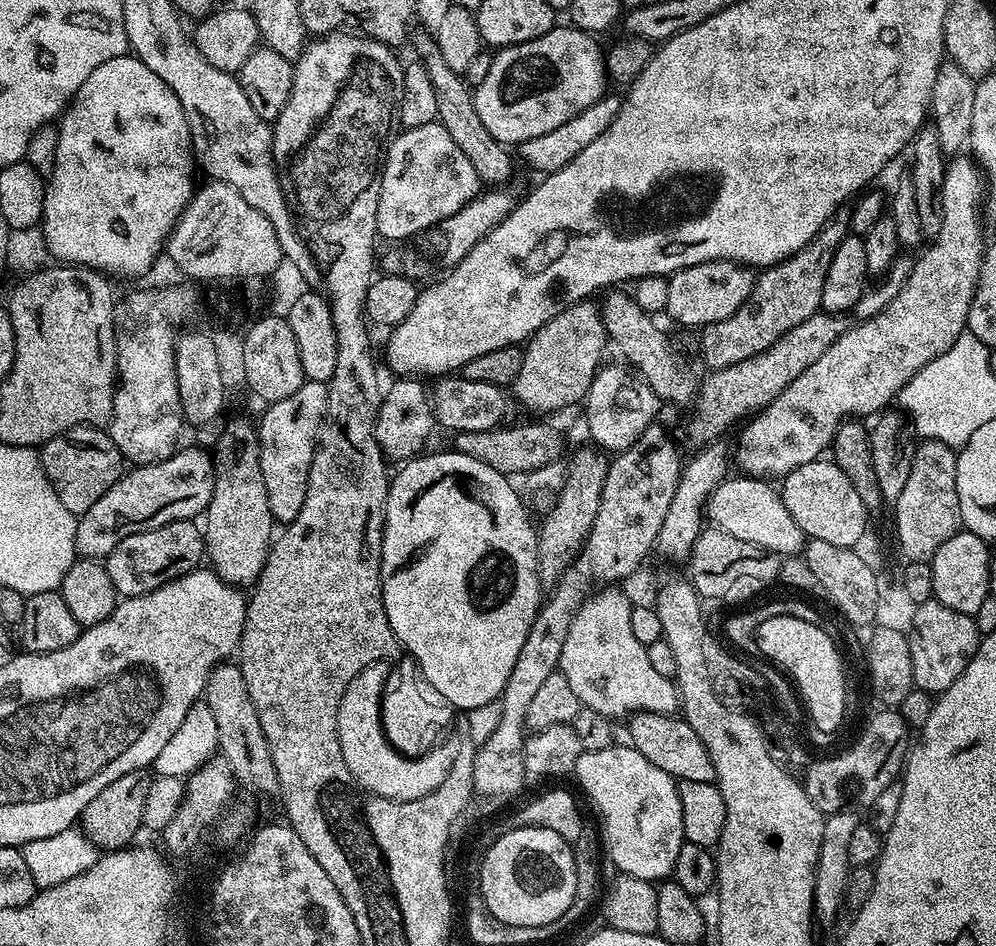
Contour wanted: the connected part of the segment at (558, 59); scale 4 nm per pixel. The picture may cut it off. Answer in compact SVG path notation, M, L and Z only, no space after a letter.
M554 26L546 34L534 38L530 42L515 44L509 48L501 48L492 56L490 74L475 85L474 99L478 118L482 118L482 126L490 130L490 134L505 146L519 146L530 138L538 138L542 134L550 134L550 130L558 130L562 122L570 122L586 106L598 102L605 95L606 69L605 53L596 45L597 37L590 32L583 32L575 26L560 28Z

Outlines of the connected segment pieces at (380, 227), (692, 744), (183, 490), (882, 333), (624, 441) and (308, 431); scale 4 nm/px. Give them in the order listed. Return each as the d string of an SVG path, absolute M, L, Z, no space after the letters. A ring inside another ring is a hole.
M438 122L417 128L404 128L401 133L396 141L393 139L387 145L382 165L382 190L378 198L376 230L383 239L385 236L388 240L404 240L407 236L419 237L427 233L450 218L450 214L462 210L462 206L482 188L474 166L470 166L470 158L466 158L466 154L458 150L458 142L454 142L454 138L450 138L450 134L446 134L446 130Z
M659 712L635 713L628 726L631 747L639 752L658 769L664 770L677 780L692 782L714 782L716 771L709 758L709 752L703 746L698 734L694 733L682 718Z
M191 446L183 452L183 450L177 450L172 453L169 460L163 460L157 464L141 464L133 467L131 470L125 471L121 475L118 482L114 482L114 486L110 486L110 490L106 490L106 494L102 494L102 498L98 498L98 502L94 502L94 506L90 506L90 510L86 510L81 516L78 517L76 522L76 549L81 557L89 560L100 560L106 558L114 550L114 546L118 546L118 542L122 542L122 538L130 538L130 534L138 534L142 530L154 530L158 526L166 526L166 522L174 522L175 520L190 520L200 515L207 509L210 498L212 497L212 491L214 490L214 478L216 477L216 469L214 467L214 460L211 455L204 448L199 446Z
M926 247L924 251L928 256L936 256L936 260L928 264L928 276L924 276L924 264L913 263L912 273L902 290L877 316L857 323L857 328L856 325L849 326L838 342L834 342L834 346L830 346L830 350L814 362L814 366L806 366L806 370L802 370L802 374L794 378L782 394L778 394L778 398L770 401L743 425L745 428L736 448L734 444L734 460L740 463L741 473L757 478L783 478L798 466L821 459L831 449L840 424L849 418L871 417L887 409L891 405L888 403L897 399L904 383L932 361L933 354L944 352L966 331L968 311L976 293L976 280L980 277L980 263L972 260L972 268L968 268L968 260L944 260L948 252L929 252ZM891 320L896 320L896 332L892 332Z
M623 363L607 364L597 371L596 377L590 382L590 390L582 401L582 409L588 419L591 443L609 454L615 454L634 446L640 435L650 425L657 423L659 416L656 415L662 408L662 401L639 375L633 374Z
M305 380L294 394L273 400L267 405L264 417L258 420L260 438L260 465L262 482L266 482L266 498L270 502L270 514L277 525L286 526L298 518L302 502L306 502L306 486L312 459L316 453L316 438L320 421L324 419L328 385Z

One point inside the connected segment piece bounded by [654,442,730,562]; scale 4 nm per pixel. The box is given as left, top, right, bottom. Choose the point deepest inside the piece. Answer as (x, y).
(698, 479)

